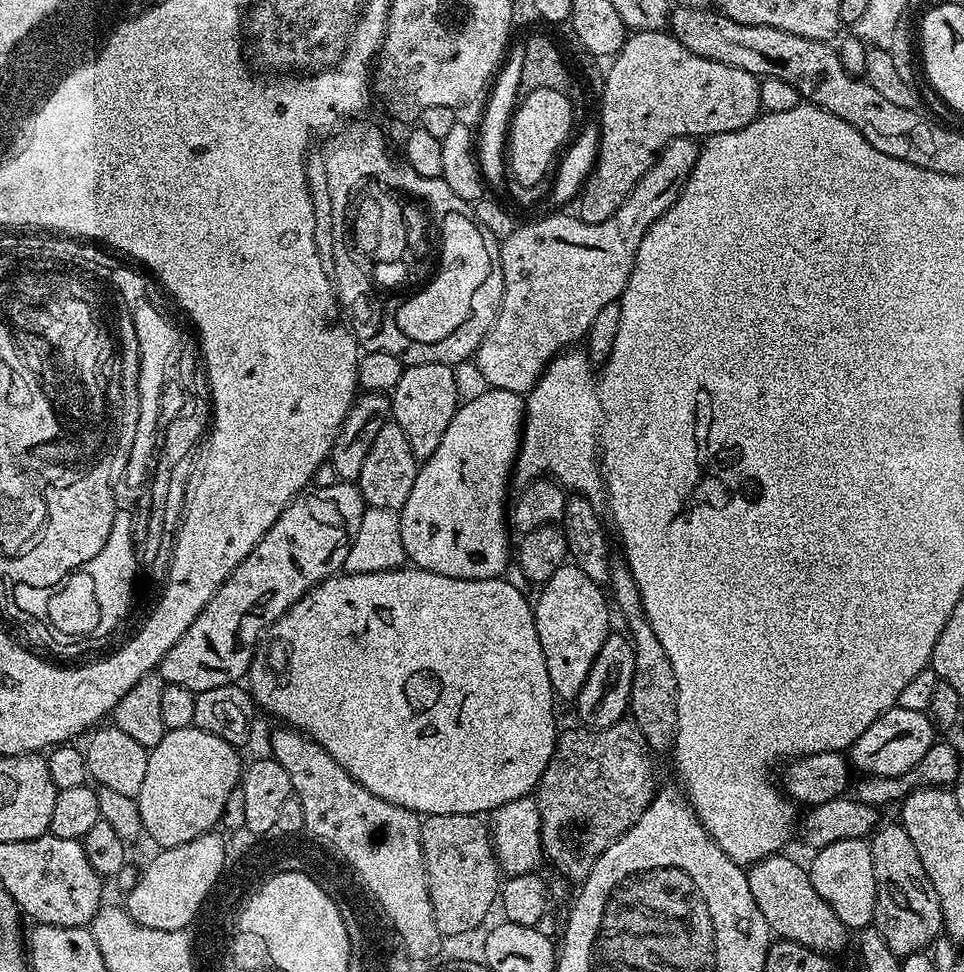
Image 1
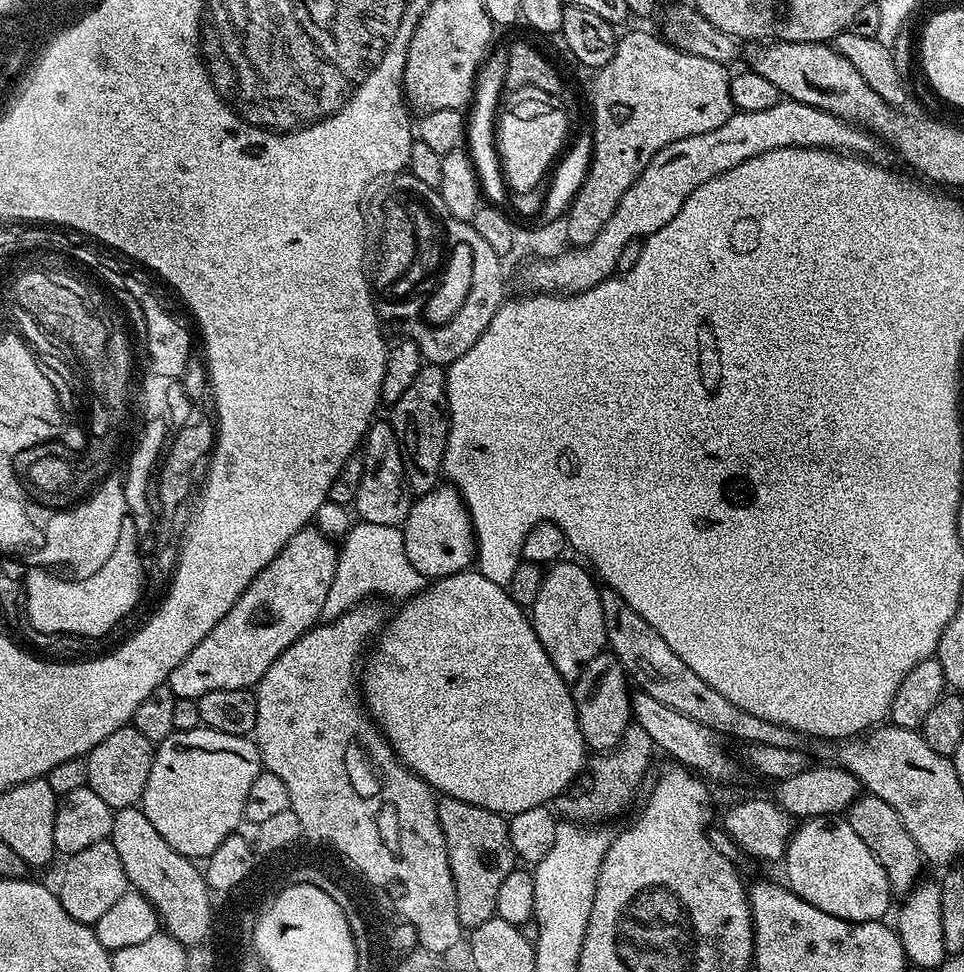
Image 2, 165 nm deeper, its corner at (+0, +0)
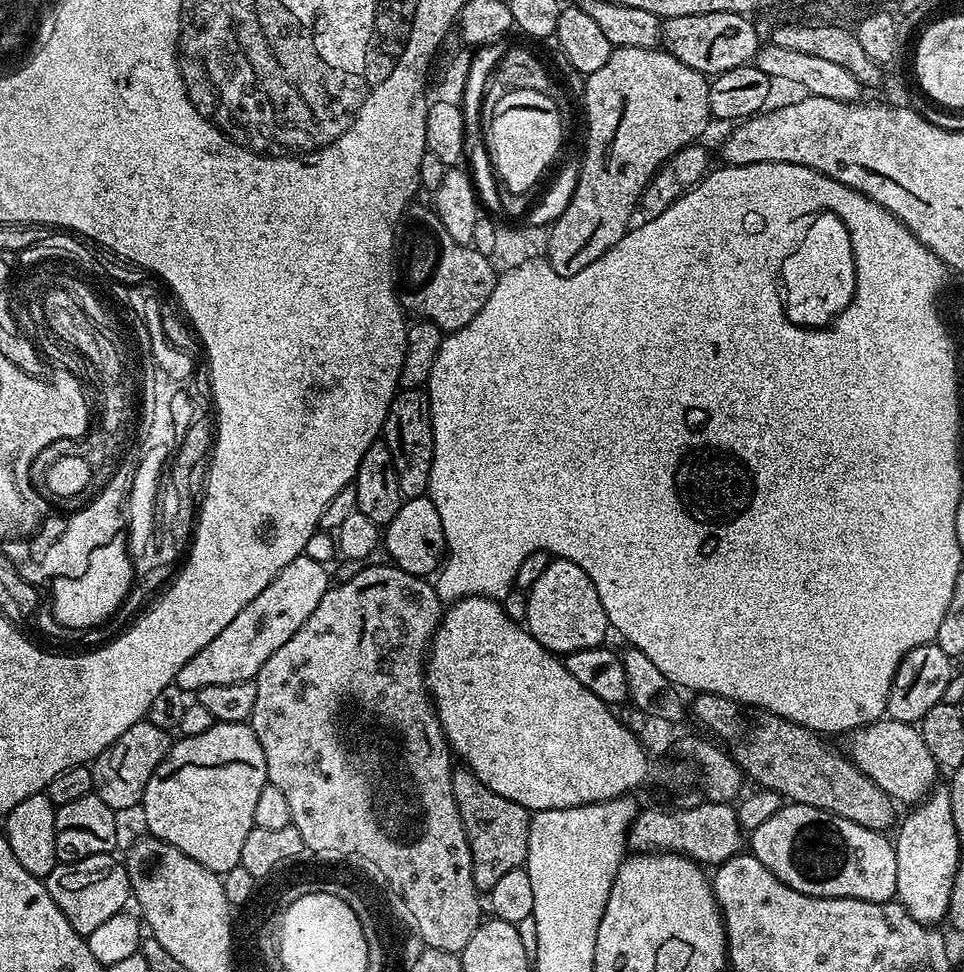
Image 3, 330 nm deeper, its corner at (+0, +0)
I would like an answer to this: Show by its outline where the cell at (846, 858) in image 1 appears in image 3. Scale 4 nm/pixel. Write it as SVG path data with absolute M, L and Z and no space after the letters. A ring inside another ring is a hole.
M791 802L785 803L778 810L778 814L773 814L769 820L762 822L762 826L758 826L750 833L750 852L751 855L758 858L758 862L762 862L762 866L766 866L766 870L770 870L770 874L774 874L783 882L783 884L790 886L794 890L798 890L802 894L821 896L822 898L858 898L859 900L865 900L866 902L886 902L887 900L893 899L896 895L898 862L896 861L895 843L893 843L885 833L866 830L866 826L858 826L858 822L850 822L838 814L827 812L826 810L818 810L814 806L793 804Z

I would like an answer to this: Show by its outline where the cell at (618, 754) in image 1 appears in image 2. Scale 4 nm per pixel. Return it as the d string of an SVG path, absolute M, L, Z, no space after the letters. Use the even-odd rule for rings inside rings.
M635 722L628 725L620 743L611 751L597 753L585 763L581 772L571 787L557 797L556 806L565 819L580 824L593 823L592 820L604 816L610 818L622 813L632 802L638 788L641 786L654 753L654 745L646 730Z

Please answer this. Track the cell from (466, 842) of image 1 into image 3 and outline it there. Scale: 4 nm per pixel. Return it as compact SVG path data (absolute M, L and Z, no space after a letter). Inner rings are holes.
M467 766L452 769L450 786L454 792L454 802L466 830L470 846L470 858L474 872L474 886L481 893L487 894L510 870L521 867L528 858L528 809L494 794L490 786L478 782L478 778Z

